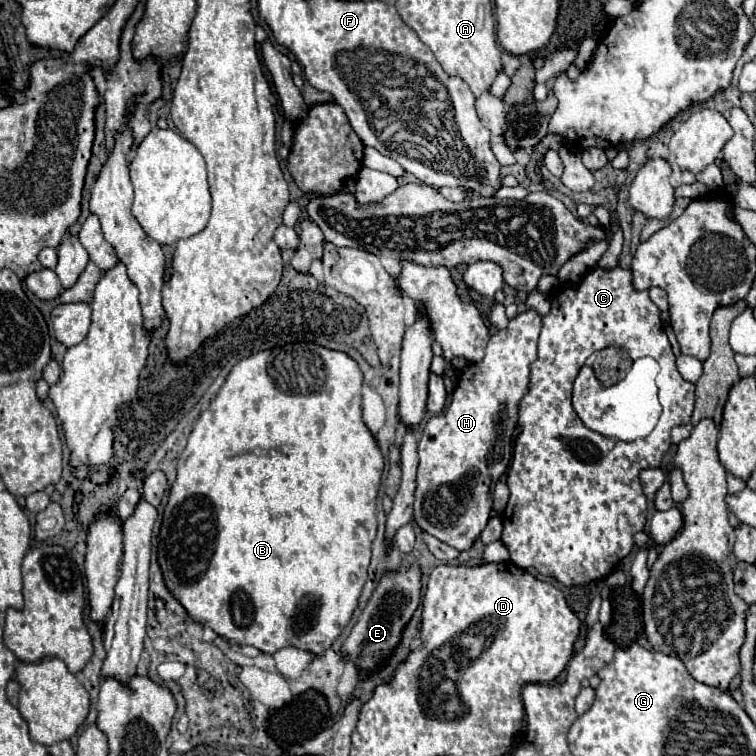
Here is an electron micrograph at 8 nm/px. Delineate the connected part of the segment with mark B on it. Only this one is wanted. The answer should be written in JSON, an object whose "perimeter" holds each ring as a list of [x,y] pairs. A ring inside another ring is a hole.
{"perimeter":[[[314,343],[284,345],[278,349],[266,349],[238,361],[226,383],[220,387],[216,399],[196,421],[188,445],[178,459],[178,477],[170,487],[170,499],[164,509],[164,519],[158,535],[158,565],[164,575],[164,583],[172,597],[188,609],[188,615],[210,627],[216,635],[224,637],[232,645],[252,645],[262,653],[276,653],[282,647],[296,647],[320,657],[340,637],[350,623],[358,605],[358,597],[366,583],[366,571],[370,563],[370,547],[376,537],[376,495],[382,479],[382,453],[374,435],[362,421],[360,411],[362,371],[354,359],[346,353],[330,351]]]}

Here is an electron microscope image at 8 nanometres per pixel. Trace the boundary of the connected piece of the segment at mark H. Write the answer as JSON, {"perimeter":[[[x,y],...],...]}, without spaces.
{"perimeter":[[[528,309],[520,313],[516,319],[508,323],[506,329],[500,329],[490,337],[486,345],[486,355],[480,363],[468,365],[456,381],[456,389],[452,393],[452,403],[440,415],[434,415],[426,427],[422,429],[418,441],[418,477],[416,477],[416,501],[414,501],[414,521],[418,527],[432,537],[448,543],[458,551],[466,551],[474,545],[474,541],[484,531],[490,521],[492,501],[494,501],[494,485],[508,471],[512,459],[512,441],[514,431],[518,427],[520,401],[524,393],[528,393],[530,381],[530,363],[536,361],[538,353],[538,337],[540,337],[542,317]]]}

